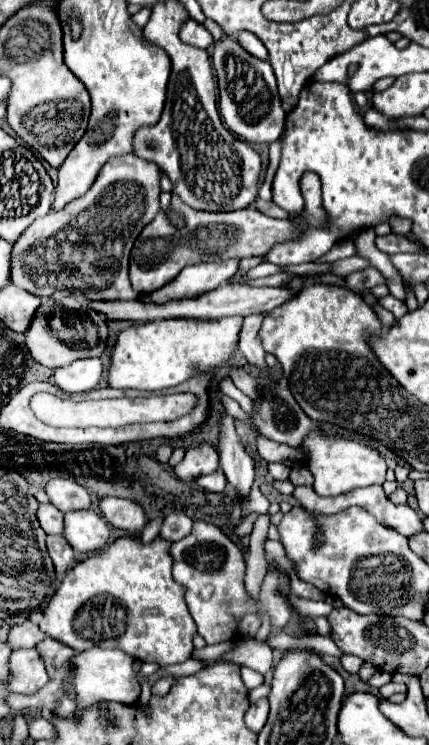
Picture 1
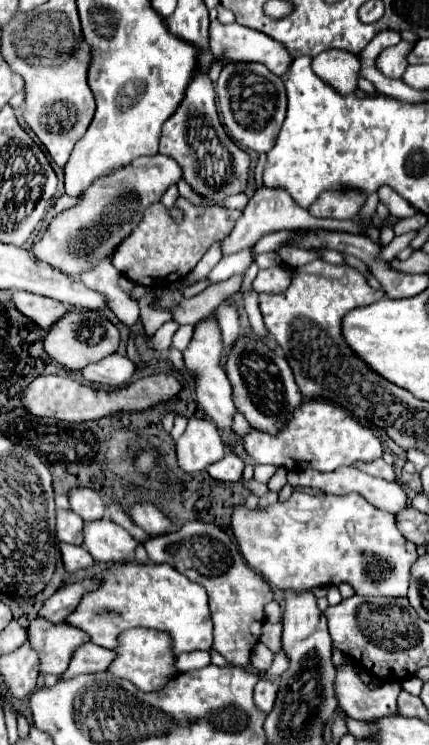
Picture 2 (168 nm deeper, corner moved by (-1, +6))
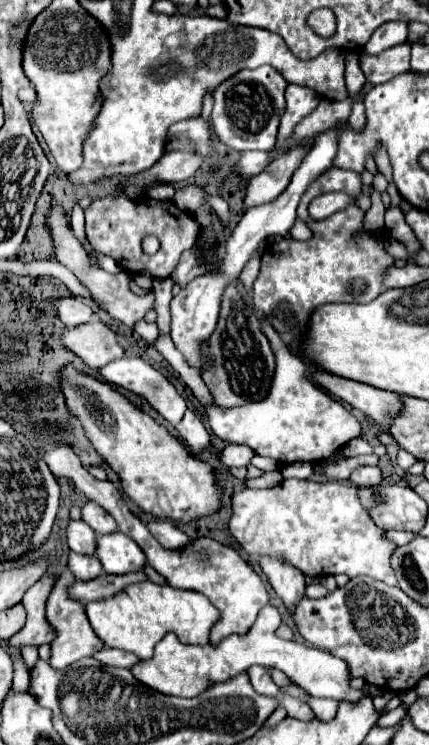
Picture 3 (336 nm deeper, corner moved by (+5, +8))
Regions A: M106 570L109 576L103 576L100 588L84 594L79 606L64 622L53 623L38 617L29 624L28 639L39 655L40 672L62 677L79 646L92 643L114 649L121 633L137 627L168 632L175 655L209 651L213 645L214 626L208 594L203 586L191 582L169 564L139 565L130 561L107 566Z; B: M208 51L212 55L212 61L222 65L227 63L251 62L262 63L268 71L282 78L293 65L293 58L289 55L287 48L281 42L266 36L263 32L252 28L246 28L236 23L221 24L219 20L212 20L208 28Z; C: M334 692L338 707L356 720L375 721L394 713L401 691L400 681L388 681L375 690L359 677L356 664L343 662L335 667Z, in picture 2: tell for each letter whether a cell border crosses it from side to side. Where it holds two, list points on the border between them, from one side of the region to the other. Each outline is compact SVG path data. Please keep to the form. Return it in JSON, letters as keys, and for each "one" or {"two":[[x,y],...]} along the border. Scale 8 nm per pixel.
{"A":{"two":[[64,622],[67,621],[77,626],[92,642]]},"B":"one","C":"one"}

